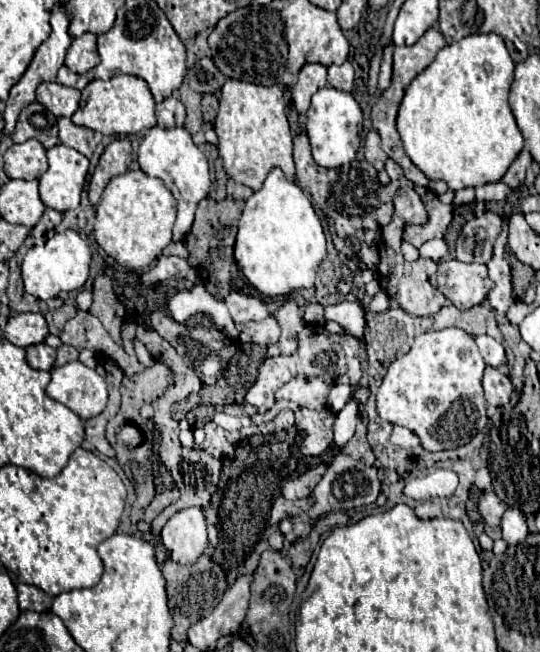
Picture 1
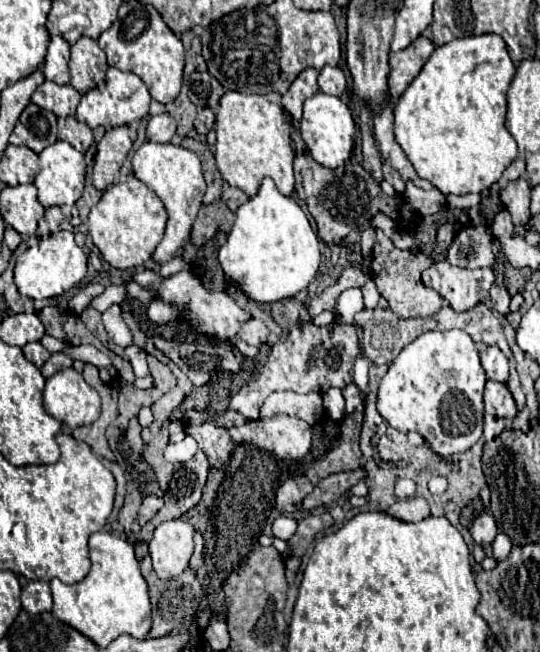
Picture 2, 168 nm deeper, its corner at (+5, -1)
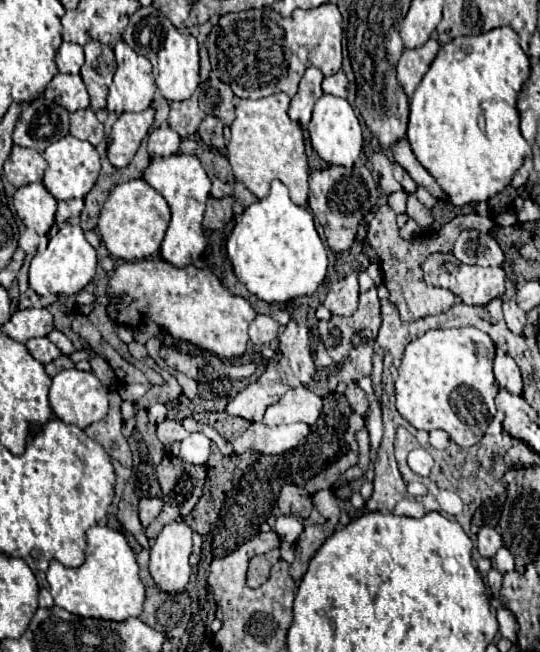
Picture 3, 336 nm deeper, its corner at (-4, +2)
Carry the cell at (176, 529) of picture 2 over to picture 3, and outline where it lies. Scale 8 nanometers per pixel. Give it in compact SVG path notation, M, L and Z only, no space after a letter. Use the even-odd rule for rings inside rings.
M185 522L167 524L151 546L149 572L157 588L169 594L181 592L189 578L189 554L191 554L191 536L193 530Z

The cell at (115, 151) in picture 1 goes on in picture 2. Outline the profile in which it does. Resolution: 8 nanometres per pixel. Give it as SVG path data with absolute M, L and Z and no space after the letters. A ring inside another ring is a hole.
M126 125L106 131L102 141L98 143L98 153L94 157L92 169L92 185L98 191L108 189L116 181L126 153L132 149L132 143L134 133Z

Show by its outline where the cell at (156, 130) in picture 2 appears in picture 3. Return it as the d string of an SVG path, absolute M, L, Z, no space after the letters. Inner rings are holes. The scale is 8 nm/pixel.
M157 128L149 134L149 144L147 144L147 152L149 156L173 156L179 150L179 134L171 128Z

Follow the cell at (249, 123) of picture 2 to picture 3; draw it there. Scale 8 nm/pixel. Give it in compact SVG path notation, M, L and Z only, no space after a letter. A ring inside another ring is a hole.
M279 92L259 100L239 100L237 118L231 124L231 140L227 144L227 158L233 174L243 182L257 198L269 194L269 184L281 180L297 206L305 206L309 198L309 166L303 148L303 130L287 116L289 96Z

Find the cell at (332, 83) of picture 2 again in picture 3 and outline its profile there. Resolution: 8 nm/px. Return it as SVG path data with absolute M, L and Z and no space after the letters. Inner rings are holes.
M343 72L327 76L323 80L323 92L339 96L339 98L347 98L347 76Z

